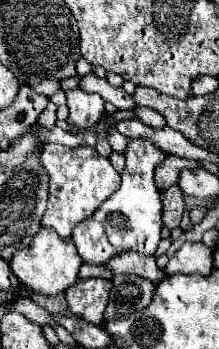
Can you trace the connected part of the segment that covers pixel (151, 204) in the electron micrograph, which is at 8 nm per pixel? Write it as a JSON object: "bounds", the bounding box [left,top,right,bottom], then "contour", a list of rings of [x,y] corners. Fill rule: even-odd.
{"bounds":[73,140,167,264],"contour":[[[131,140],[125,152],[127,166],[121,172],[121,186],[83,222],[73,228],[73,244],[89,264],[105,264],[121,252],[135,250],[141,254],[155,254],[161,232],[161,198],[155,186],[155,166],[167,154],[155,148],[149,140]]]}

